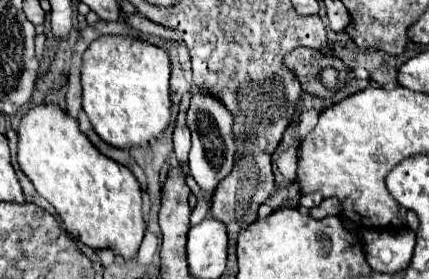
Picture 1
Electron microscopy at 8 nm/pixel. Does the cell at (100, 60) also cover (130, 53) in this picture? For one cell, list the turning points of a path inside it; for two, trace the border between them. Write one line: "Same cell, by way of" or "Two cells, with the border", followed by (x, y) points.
Same cell, by way of (114, 58)

